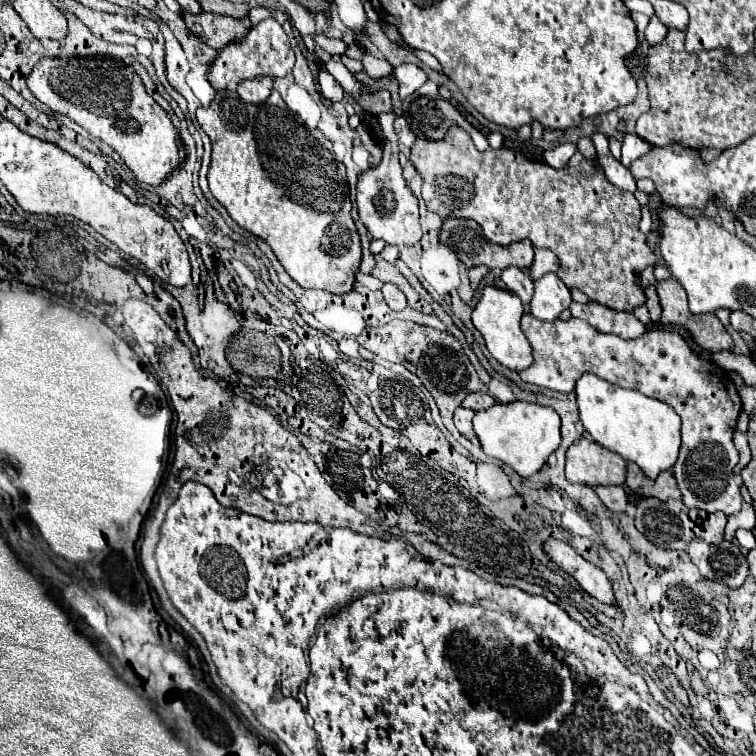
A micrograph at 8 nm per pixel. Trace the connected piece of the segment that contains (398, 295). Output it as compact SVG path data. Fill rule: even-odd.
M386 283L384 287L382 287L382 293L384 293L384 299L386 299L386 303L394 309L394 311L402 311L402 309L406 309L406 305L408 305L408 301L406 301L406 297L404 297L404 293L396 287L396 285L390 285L390 283Z

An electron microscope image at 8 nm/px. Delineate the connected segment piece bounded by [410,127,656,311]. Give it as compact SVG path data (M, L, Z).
M450 127L446 137L440 141L416 139L410 147L410 161L422 173L422 199L426 207L440 217L468 217L482 225L482 229L492 229L486 237L496 245L510 245L514 241L530 239L534 247L546 247L558 255L560 269L558 277L568 289L580 289L590 297L616 311L632 311L646 305L646 295L640 285L640 273L648 265L656 265L656 253L648 247L646 235L640 231L638 223L640 203L636 197L616 185L612 185L598 159L584 159L578 151L568 161L566 167L554 169L546 163L530 161L520 153L502 147L478 151L472 137L462 127Z

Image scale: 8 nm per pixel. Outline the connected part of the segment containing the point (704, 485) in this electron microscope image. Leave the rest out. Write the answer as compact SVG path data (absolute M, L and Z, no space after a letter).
M524 313L522 331L534 353L534 363L520 371L522 381L548 387L552 391L570 393L582 373L594 373L614 385L636 389L648 397L668 403L682 419L682 447L672 473L678 481L682 501L692 509L708 513L738 513L742 507L740 487L734 479L738 451L732 443L736 419L742 411L738 389L720 365L698 357L676 331L650 329L638 339L622 339L606 335L590 327L582 319L570 321L538 321Z

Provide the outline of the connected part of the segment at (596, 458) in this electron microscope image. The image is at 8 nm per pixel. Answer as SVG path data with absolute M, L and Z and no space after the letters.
M582 437L566 453L566 479L590 487L622 485L626 479L626 461L590 437Z

